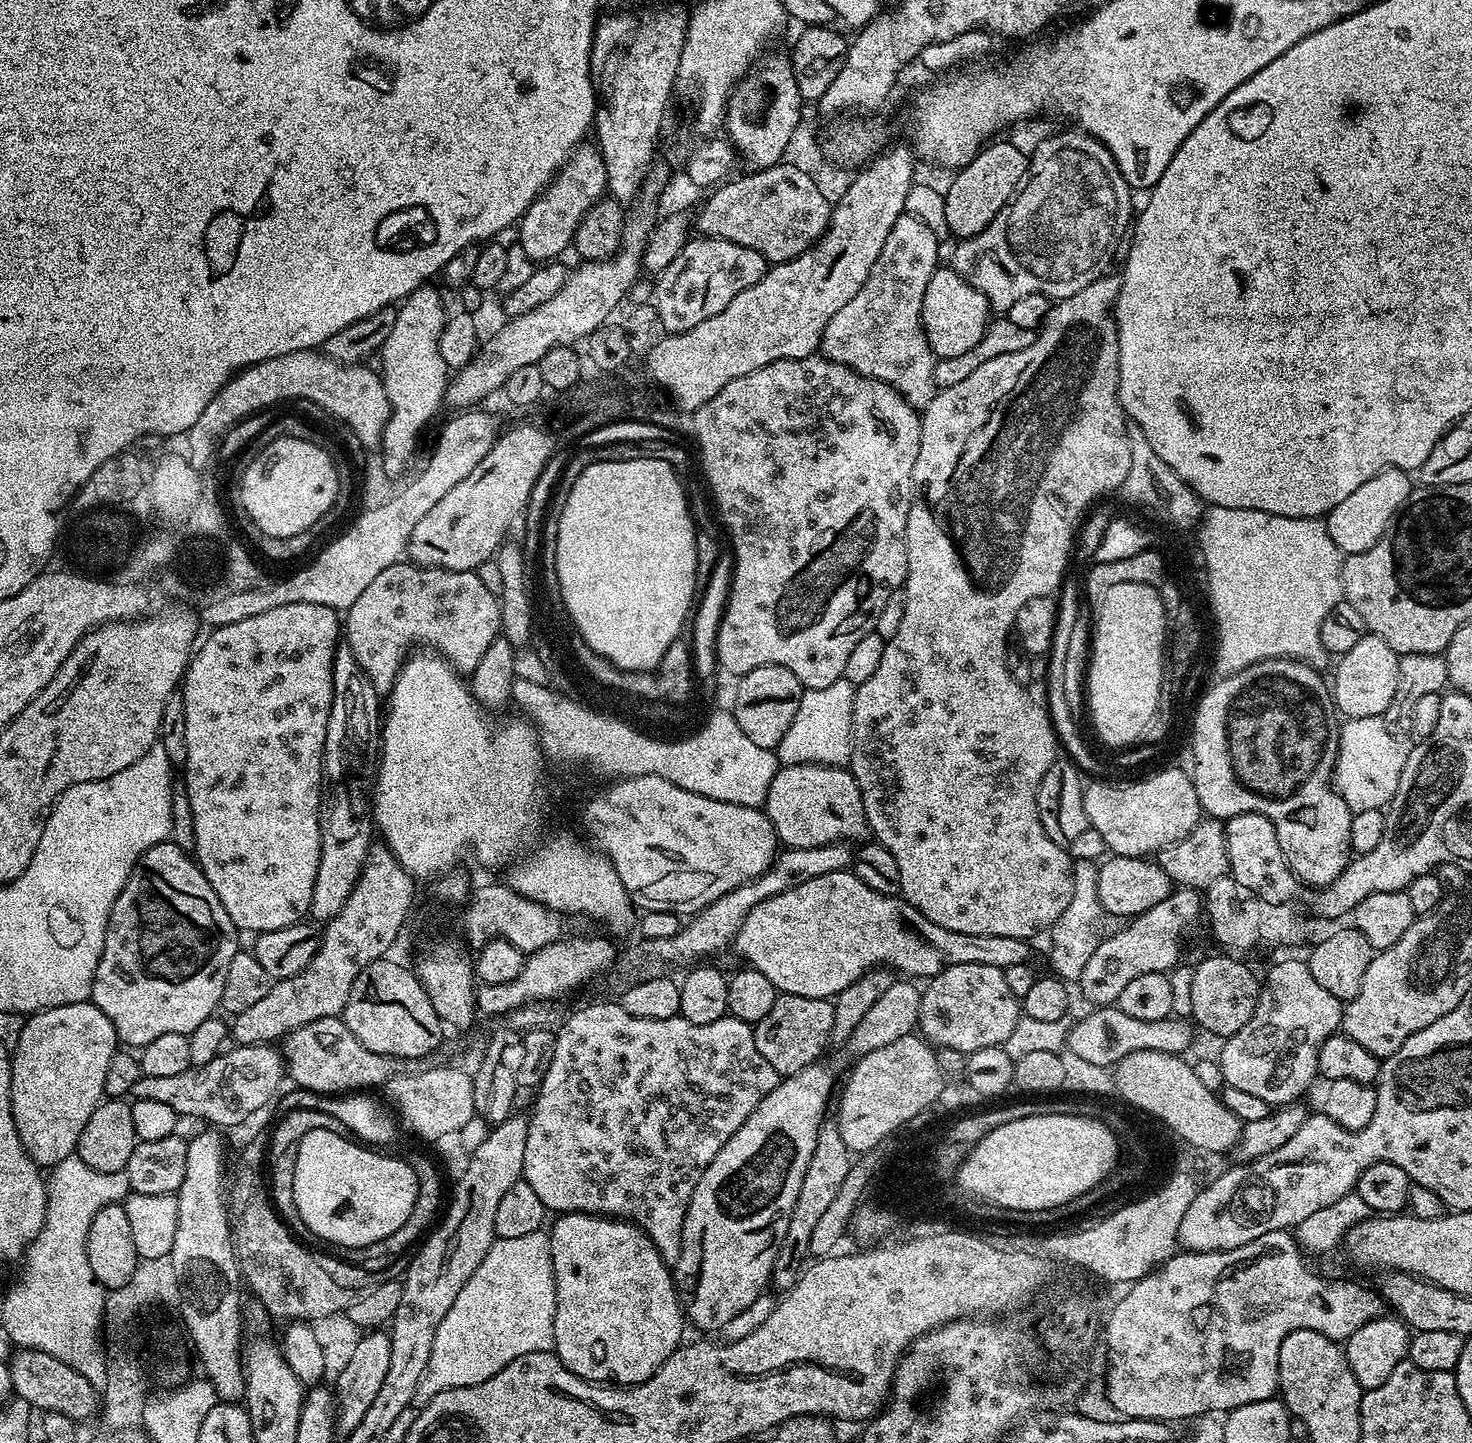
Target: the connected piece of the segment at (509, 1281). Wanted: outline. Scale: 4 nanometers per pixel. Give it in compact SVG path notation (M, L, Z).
M541 1230L526 1234L523 1238L496 1239L490 1250L486 1250L486 1258L482 1258L478 1270L470 1274L470 1282L466 1282L458 1298L454 1298L454 1306L450 1306L446 1318L442 1318L442 1326L438 1326L434 1334L434 1350L430 1350L430 1362L422 1374L422 1382L418 1382L418 1390L414 1390L412 1404L426 1405L442 1390L478 1386L478 1382L494 1378L498 1370L510 1366L510 1362L514 1362L514 1358L522 1358L522 1354L552 1352L556 1347L555 1313L556 1283L548 1232Z

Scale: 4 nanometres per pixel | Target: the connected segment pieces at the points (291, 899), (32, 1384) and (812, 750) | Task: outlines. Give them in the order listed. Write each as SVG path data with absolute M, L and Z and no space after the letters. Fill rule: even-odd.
M294 602L290 606L277 606L275 610L266 610L266 614L254 614L254 618L246 618L243 622L230 622L230 626L212 628L209 633L204 645L202 640L199 647L193 651L182 681L186 710L186 762L182 766L182 779L190 798L190 810L194 810L194 859L206 874L206 882L214 886L214 894L218 894L222 906L226 906L226 914L230 914L230 922L234 922L236 929L244 934L282 930L282 926L294 926L309 915L314 894L314 878L318 878L322 787L318 773L324 762L326 726L332 705L332 674L337 663L336 649L342 640L342 616L337 609L330 606Z
M21 1347L11 1353L8 1368L12 1379L12 1392L33 1409L40 1408L41 1413L66 1414L66 1418L77 1422L97 1415L98 1388L52 1354L44 1353L40 1349Z
M841 678L830 686L809 688L798 702L798 714L790 722L782 742L775 748L777 761L785 764L830 764L844 766L852 758L852 711L856 685Z

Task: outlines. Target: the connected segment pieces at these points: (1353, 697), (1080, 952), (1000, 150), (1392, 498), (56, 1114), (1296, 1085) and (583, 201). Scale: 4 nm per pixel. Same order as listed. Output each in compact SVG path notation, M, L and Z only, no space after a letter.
M1372 633L1365 634L1358 643L1339 657L1334 678L1332 677L1333 700L1337 711L1347 719L1358 717L1383 717L1387 706L1396 697L1399 653L1387 646L1382 638Z
M1077 860L1072 866L1072 881L1074 890L1070 894L1070 906L1062 910L1062 914L1050 929L1052 949L1048 952L1048 960L1052 963L1051 971L1065 982L1076 982L1091 954L1100 944L1100 916L1102 909L1098 902L1098 874L1097 865L1090 860Z
M999 140L985 144L965 168L959 169L953 175L956 177L949 182L943 193L946 224L953 237L973 236L986 230L998 210L1002 210L1002 206L1006 206L1016 195L1027 177L1029 153L1023 152L1018 145L1011 144L1008 140Z
M1384 468L1374 474L1374 478L1362 482L1358 490L1352 491L1344 501L1338 502L1338 506L1334 506L1334 510L1328 512L1328 533L1330 538L1334 538L1334 546L1338 546L1341 554L1353 556L1362 550L1370 550L1370 546L1374 546L1374 542L1382 538L1386 526L1394 518L1394 514L1398 514L1402 502L1410 498L1414 480L1408 476L1411 475L1405 469Z
M88 1000L33 1012L25 1019L18 1046L10 1052L12 1113L22 1146L41 1169L50 1170L75 1153L86 1121L105 1099L106 1069L117 1050L110 1018Z
M1303 959L1300 960L1280 960L1268 972L1268 977L1263 977L1260 985L1260 997L1258 998L1258 1006L1254 1010L1254 1014L1250 1018L1250 1022L1246 1022L1246 1026L1242 1026L1242 1030L1238 1030L1238 1034L1227 1037L1223 1041L1224 1049L1218 1055L1218 1063L1224 1082L1227 1087L1237 1088L1238 1090L1246 1090L1246 1094L1254 1094L1257 1098L1262 1098L1262 1102L1266 1102L1270 1106L1281 1106L1291 1104L1292 1101L1299 1101L1304 1091L1312 1084L1312 1079L1317 1079L1317 1068L1319 1066L1319 1048L1332 1035L1338 1032L1342 1024L1342 1002L1338 998L1334 998L1334 994L1330 994L1330 990L1325 990L1321 984L1314 979L1314 974L1310 974L1307 963Z
M581 142L569 154L568 161L556 171L556 175L544 187L540 196L534 198L534 202L524 211L523 216L520 217L518 221L518 229L520 228L519 248L526 250L526 254L534 262L552 262L560 258L564 251L569 251L572 248L572 239L578 230L578 222L582 222L586 210L590 210L590 206L594 206L594 202L603 199L607 191L606 162L602 158L599 148L596 147L595 143Z

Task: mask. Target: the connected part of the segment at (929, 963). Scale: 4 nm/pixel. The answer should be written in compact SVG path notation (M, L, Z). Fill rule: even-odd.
M851 870L831 872L830 874L822 874L818 878L810 878L810 882L802 882L802 886L794 886L774 898L766 898L766 902L758 902L758 906L754 906L746 914L745 920L741 922L734 941L734 948L737 948L748 959L745 961L762 974L766 974L766 978L770 978L770 982L774 982L777 993L798 994L802 998L822 998L823 1000L836 997L842 990L846 990L846 986L850 986L858 978L862 978L862 974L866 974L872 968L887 966L897 973L900 971L900 974L908 978L917 978L916 976L931 978L950 966L966 966L967 964L998 966L1004 969L1006 966L1029 963L1033 959L1031 957L1032 946L1027 940L1001 938L998 934L962 934L958 930L946 930L946 926L938 926L934 922L930 922L930 918L926 918L914 905L900 896L887 896L886 894L878 894L878 890L870 890L870 886L866 886L866 882L859 880Z

